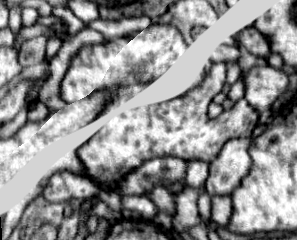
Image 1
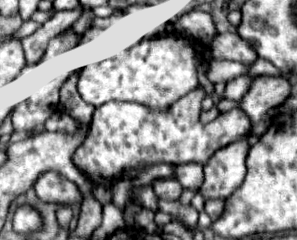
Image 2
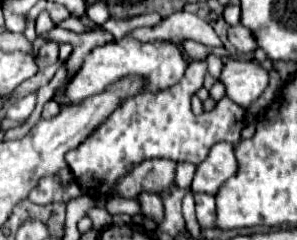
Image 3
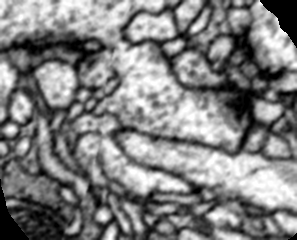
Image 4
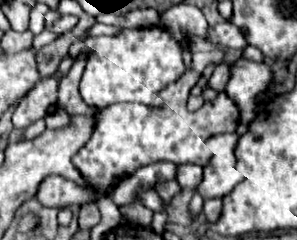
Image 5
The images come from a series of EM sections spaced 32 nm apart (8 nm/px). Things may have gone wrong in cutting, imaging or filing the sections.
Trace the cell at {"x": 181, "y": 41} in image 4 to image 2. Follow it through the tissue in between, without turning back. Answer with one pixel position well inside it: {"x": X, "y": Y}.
{"x": 192, "y": 176}

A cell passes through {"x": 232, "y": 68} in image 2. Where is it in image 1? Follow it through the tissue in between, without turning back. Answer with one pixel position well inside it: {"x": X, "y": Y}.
{"x": 138, "y": 126}

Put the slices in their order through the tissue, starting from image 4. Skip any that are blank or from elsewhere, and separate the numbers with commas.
4, 3, 1, 5, 2

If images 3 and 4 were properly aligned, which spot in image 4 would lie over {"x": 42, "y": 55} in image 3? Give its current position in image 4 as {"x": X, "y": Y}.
{"x": 168, "y": 234}

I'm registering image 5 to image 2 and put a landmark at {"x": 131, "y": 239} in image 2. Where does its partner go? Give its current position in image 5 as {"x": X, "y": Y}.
{"x": 130, "y": 235}

